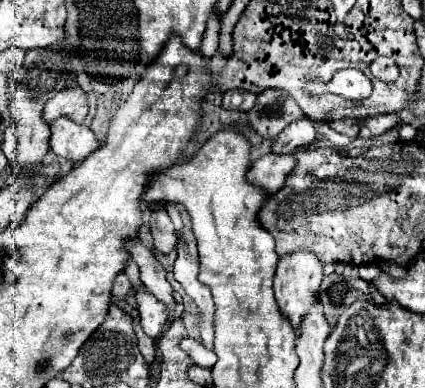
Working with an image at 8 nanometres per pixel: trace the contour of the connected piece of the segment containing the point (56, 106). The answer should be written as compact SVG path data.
M79 86L61 90L53 100L45 104L43 120L47 122L47 126L51 126L51 122L61 116L71 118L75 124L83 124L87 116L87 94Z

